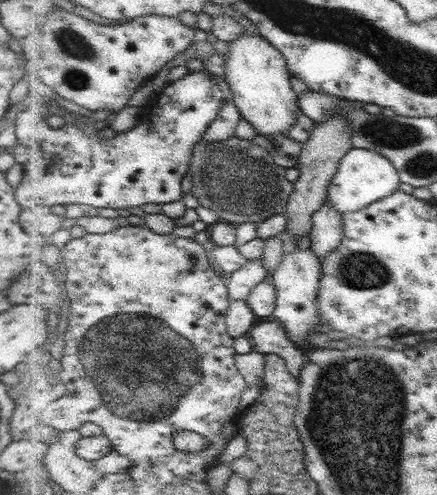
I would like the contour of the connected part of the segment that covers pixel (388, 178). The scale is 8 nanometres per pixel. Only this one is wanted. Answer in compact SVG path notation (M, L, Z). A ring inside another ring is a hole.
M364 148L353 149L341 164L337 177L329 186L328 203L335 205L339 213L351 213L361 211L380 199L391 197L401 187L401 173L385 155L380 152L365 150Z

